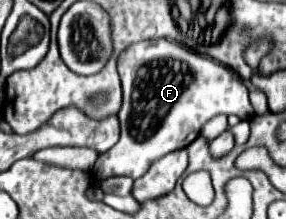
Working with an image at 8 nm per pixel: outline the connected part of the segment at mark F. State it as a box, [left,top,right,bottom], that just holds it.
[93,41,253,179]

